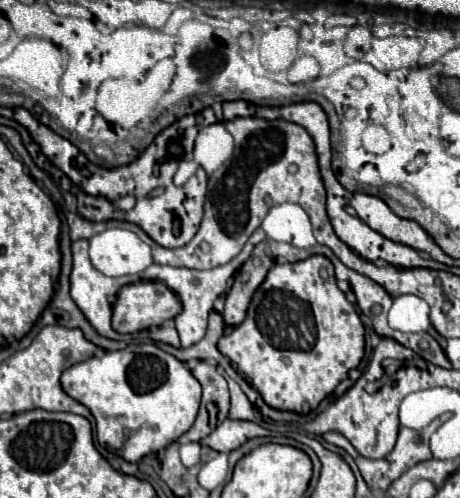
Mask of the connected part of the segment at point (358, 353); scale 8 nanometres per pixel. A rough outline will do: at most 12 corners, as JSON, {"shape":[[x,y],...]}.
{"shape":[[324,255],[272,265],[218,349],[308,415],[365,352]]}

